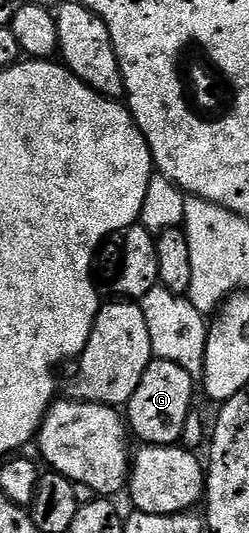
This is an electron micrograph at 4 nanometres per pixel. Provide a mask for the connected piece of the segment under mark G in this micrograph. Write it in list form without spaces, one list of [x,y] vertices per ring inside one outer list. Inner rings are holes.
[[[152,360],[127,405],[127,424],[132,435],[134,432],[142,445],[176,445],[183,434],[184,423],[195,408],[193,386],[195,380],[183,367],[171,361]]]

